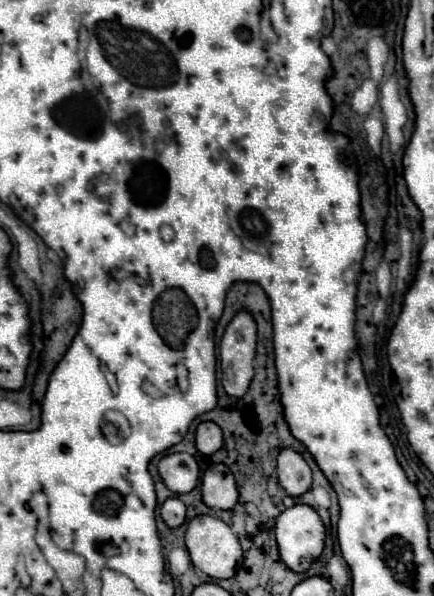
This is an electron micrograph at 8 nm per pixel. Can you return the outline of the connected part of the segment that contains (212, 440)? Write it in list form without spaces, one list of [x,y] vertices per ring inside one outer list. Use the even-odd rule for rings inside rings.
[[[201,422],[195,432],[195,446],[201,454],[211,456],[223,446],[223,434],[221,428],[215,422]]]

